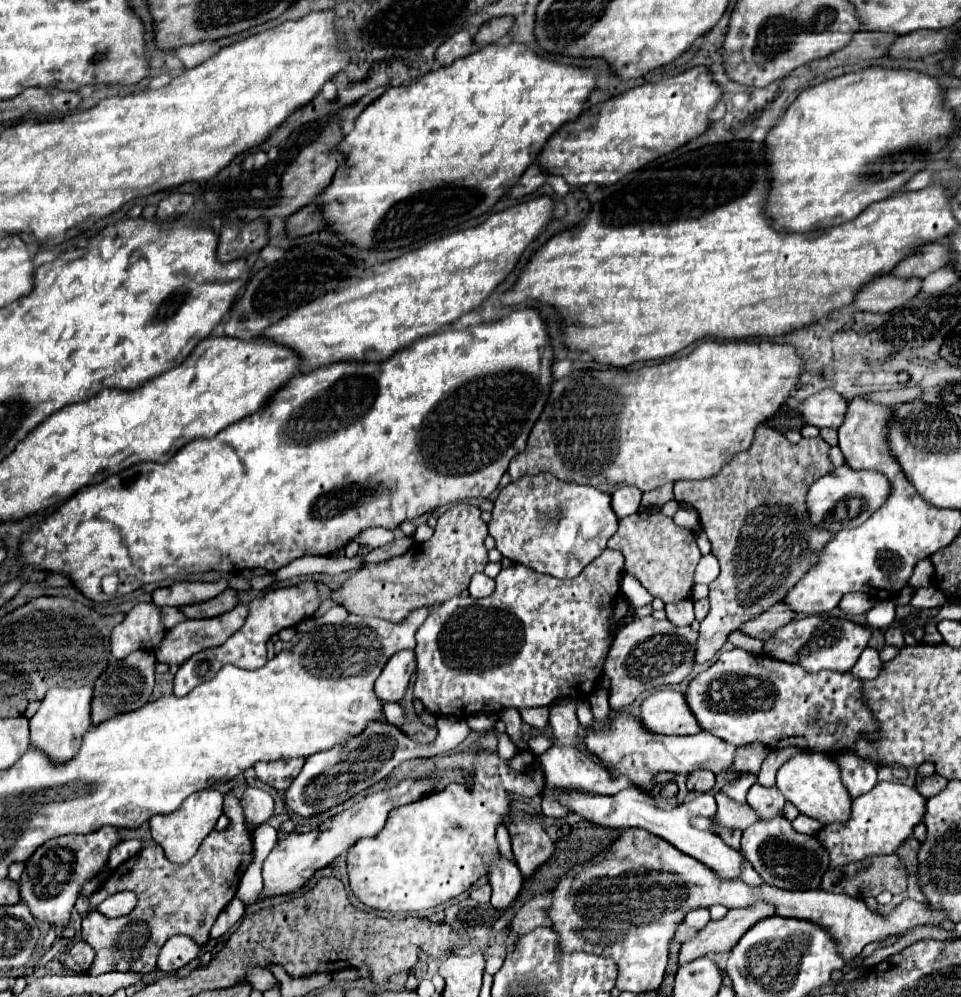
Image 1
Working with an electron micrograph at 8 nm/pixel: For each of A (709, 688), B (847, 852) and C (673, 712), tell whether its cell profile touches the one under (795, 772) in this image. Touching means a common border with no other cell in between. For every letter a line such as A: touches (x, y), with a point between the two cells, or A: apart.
A: touches (817, 752)
B: touches (848, 817)
C: apart

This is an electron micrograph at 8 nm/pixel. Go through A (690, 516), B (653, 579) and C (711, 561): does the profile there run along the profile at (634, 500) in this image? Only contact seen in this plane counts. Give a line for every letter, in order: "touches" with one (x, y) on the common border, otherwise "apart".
A: apart
B: touches (628, 515)
C: apart

